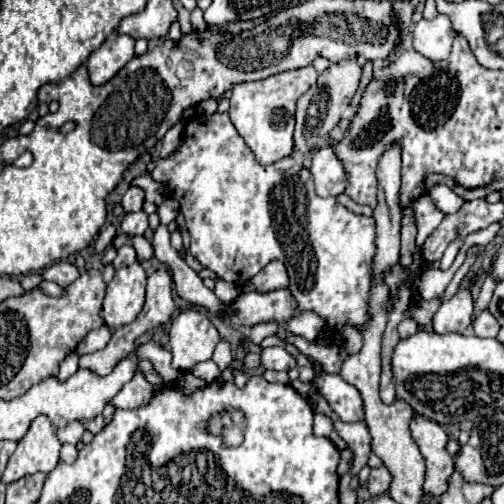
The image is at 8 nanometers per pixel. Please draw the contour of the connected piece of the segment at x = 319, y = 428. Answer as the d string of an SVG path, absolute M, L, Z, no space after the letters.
M314 416L314 434L316 436L330 436L332 432L332 420L328 416Z

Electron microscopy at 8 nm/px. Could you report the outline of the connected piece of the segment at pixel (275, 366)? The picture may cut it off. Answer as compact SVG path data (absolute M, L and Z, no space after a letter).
M282 346L264 348L262 350L262 368L270 368L270 370L290 370L290 368L296 368L296 360Z

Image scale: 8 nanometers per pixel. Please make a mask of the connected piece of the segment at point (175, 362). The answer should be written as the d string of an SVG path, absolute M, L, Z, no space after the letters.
M198 308L182 310L170 326L168 346L172 352L172 366L180 372L188 372L194 364L210 360L218 340L218 330L206 314Z

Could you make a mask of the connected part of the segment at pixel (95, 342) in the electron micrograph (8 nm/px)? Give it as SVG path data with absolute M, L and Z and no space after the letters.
M106 324L100 326L100 328L96 328L96 330L92 330L92 332L78 344L76 354L80 356L80 354L90 354L90 352L96 352L96 350L102 350L102 348L108 344L110 336L112 336L112 330L110 330Z

